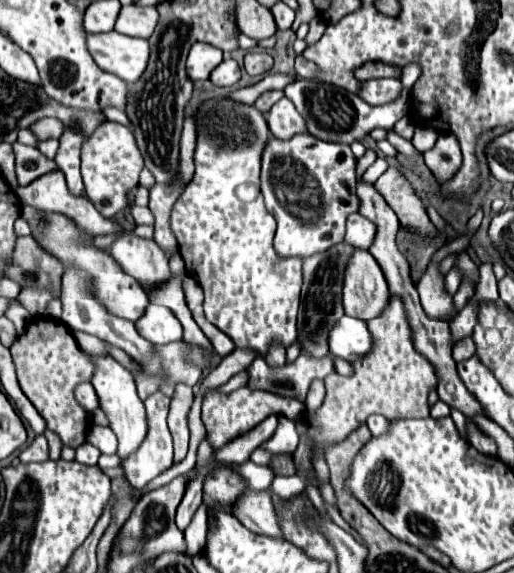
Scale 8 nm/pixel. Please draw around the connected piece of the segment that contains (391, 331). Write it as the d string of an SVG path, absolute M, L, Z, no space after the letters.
M390 298L390 304L382 310L382 314L374 320L368 320L368 328L374 336L374 352L364 356L364 360L354 360L350 364L354 370L352 376L326 376L324 404L314 414L308 410L304 412L312 468L318 454L324 454L330 444L342 442L372 414L382 414L388 420L428 416L428 392L430 388L436 388L438 378L434 366L412 346L412 332L400 298Z

